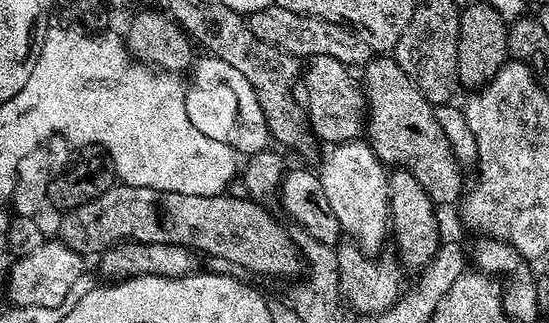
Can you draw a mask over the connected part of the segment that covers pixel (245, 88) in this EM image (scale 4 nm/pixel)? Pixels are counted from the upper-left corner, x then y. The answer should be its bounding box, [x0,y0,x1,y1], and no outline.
[186,54,272,157]

